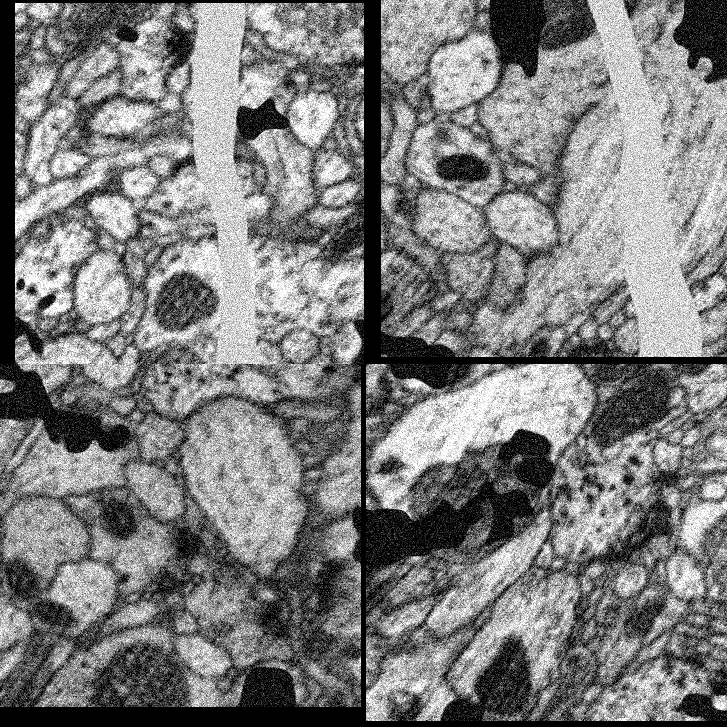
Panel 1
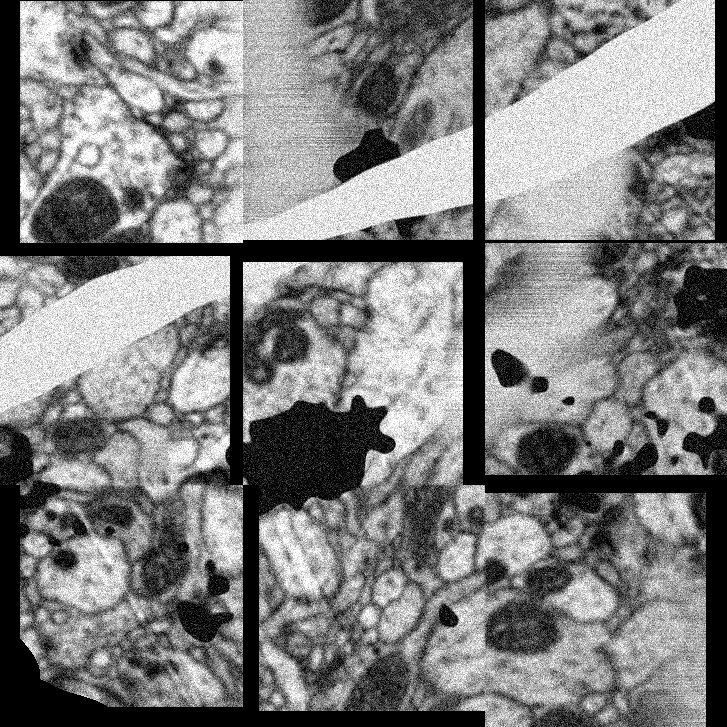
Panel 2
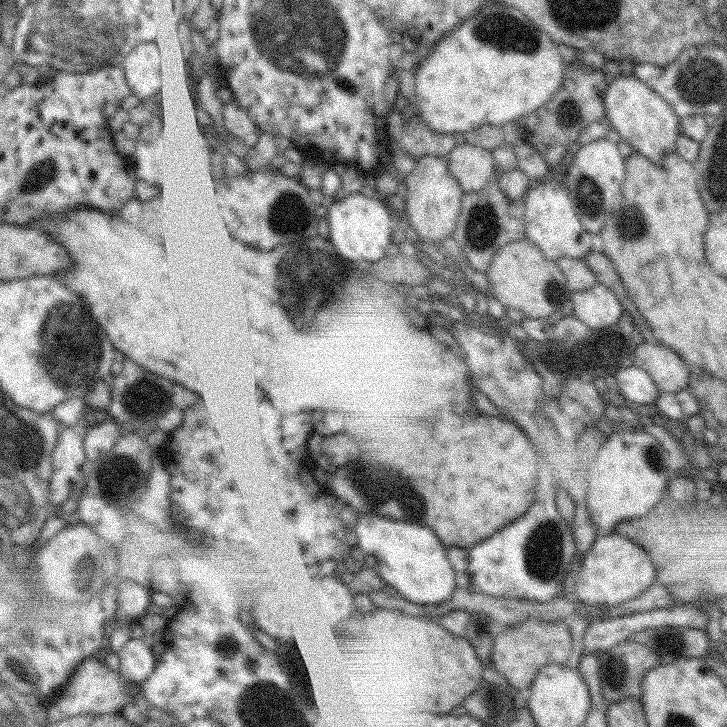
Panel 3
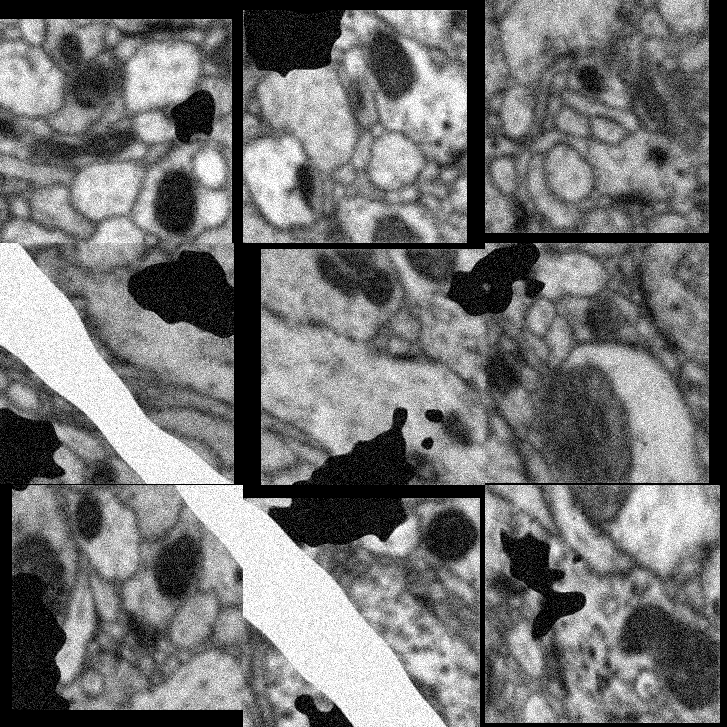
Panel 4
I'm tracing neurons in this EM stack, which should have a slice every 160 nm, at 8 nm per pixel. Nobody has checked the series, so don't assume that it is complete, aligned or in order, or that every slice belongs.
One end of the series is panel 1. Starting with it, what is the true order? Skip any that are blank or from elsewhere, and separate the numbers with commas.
1, 4, 2, 3

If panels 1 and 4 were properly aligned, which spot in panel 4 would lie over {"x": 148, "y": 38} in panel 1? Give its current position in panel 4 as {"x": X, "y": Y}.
{"x": 647, "y": 161}

